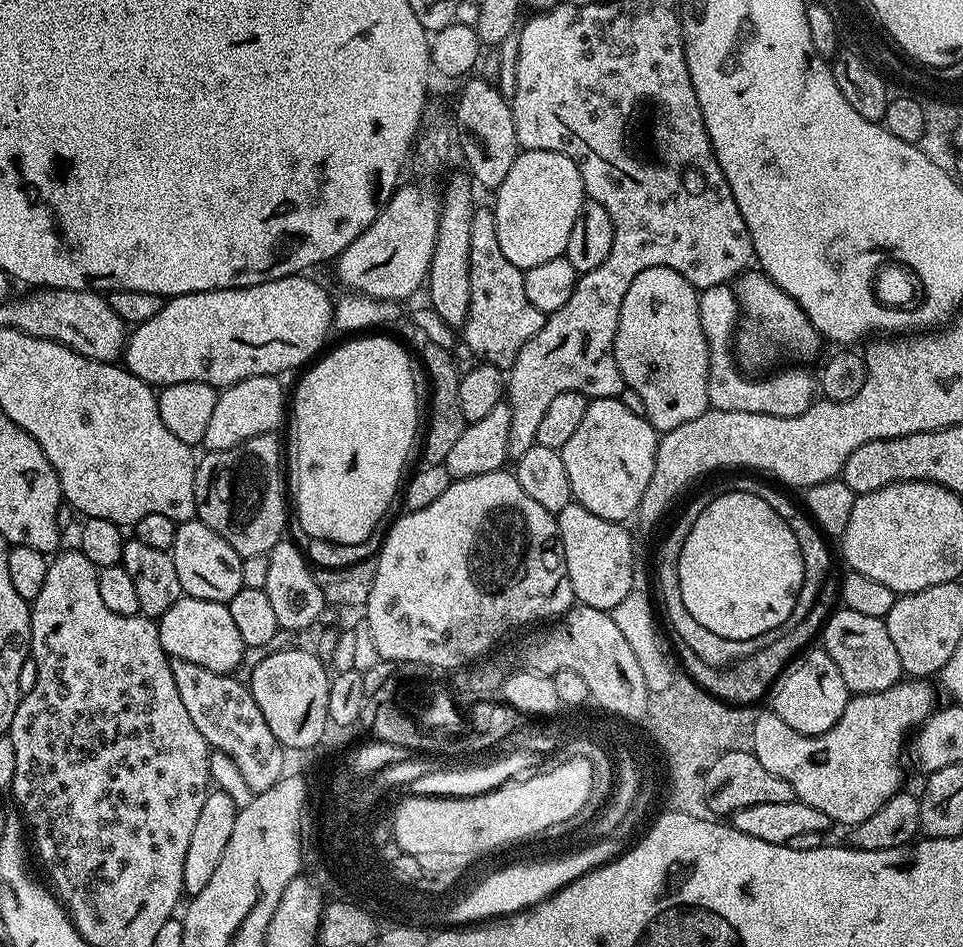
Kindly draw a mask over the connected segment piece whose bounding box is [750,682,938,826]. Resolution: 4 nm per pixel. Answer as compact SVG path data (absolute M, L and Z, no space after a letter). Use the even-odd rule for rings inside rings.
M901 682L874 694L849 699L842 718L826 734L807 736L790 730L771 710L757 715L750 751L778 778L790 782L797 800L822 810L837 825L851 826L870 818L895 792L901 791L900 747L937 707L931 683Z

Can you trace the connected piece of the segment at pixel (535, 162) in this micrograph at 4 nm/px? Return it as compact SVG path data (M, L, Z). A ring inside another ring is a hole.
M550 150L517 151L514 166L494 196L498 246L514 266L527 270L567 253L570 230L586 202L582 174L569 156Z

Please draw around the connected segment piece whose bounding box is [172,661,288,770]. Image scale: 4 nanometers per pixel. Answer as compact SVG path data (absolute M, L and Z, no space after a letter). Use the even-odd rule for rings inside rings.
M175 661L172 664L172 678L194 728L213 751L230 757L238 770L244 768L244 764L287 765L284 746L274 738L252 693L242 680L238 681L233 675L208 671L197 664L184 661Z

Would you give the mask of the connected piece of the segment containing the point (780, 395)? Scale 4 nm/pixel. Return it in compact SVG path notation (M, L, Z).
M731 283L710 286L700 292L698 302L698 318L702 318L702 332L706 334L706 342L710 350L710 378L708 379L708 402L715 411L737 412L738 414L770 414L778 418L794 418L802 414L814 403L818 396L818 380L804 368L784 368L765 380L751 380L742 371L741 365L736 359L734 351L734 337L740 318L740 303L736 300L736 294Z

